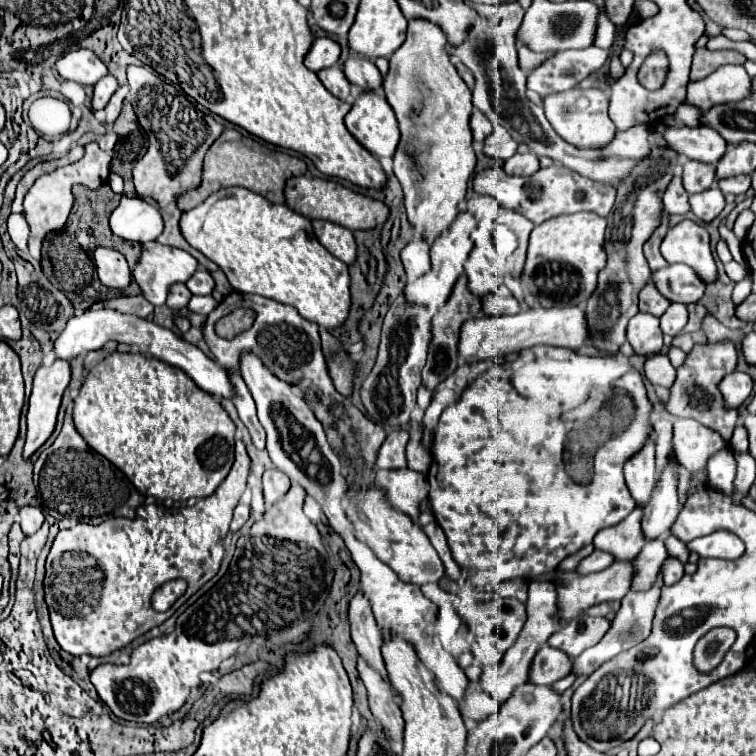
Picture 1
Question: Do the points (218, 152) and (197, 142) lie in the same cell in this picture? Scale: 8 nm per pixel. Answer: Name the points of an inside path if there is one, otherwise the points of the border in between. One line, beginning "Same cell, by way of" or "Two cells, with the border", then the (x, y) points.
Two cells, with the border (182, 212), (178, 206), (178, 200), (181, 198), (181, 195), (201, 186), (206, 152), (226, 129)

